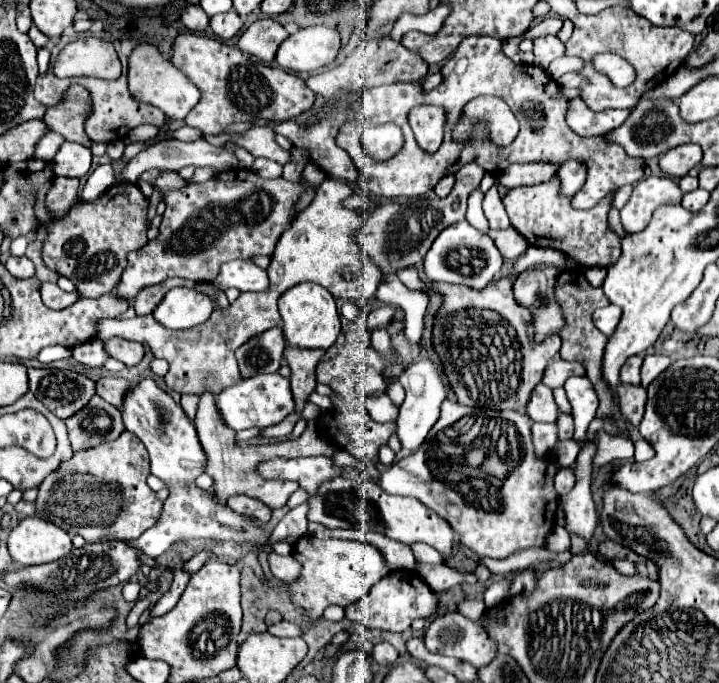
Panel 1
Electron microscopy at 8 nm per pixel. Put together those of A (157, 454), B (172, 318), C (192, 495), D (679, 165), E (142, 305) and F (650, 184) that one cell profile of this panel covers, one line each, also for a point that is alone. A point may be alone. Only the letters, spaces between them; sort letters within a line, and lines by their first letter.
A C
B
D
E
F

